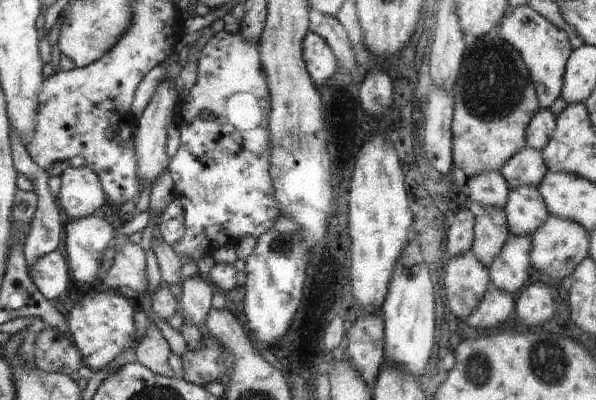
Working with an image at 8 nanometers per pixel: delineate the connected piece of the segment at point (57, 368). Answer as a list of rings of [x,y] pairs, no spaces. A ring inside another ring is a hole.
[[[45,327],[34,341],[34,363],[44,372],[71,375],[83,366],[82,355],[70,336]]]

